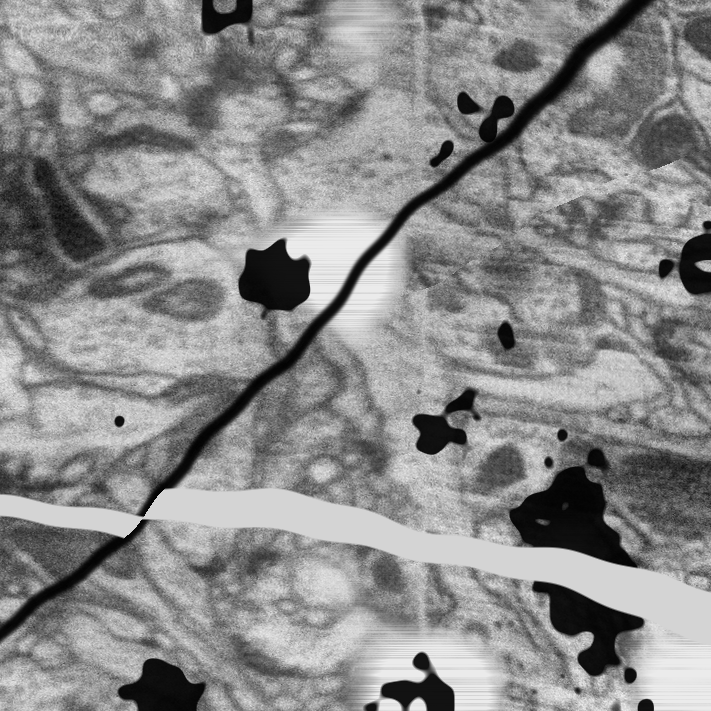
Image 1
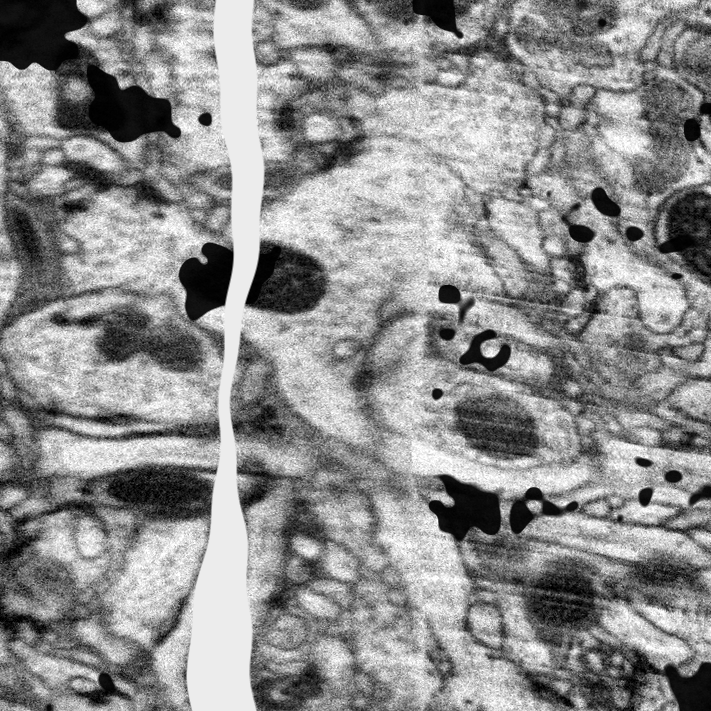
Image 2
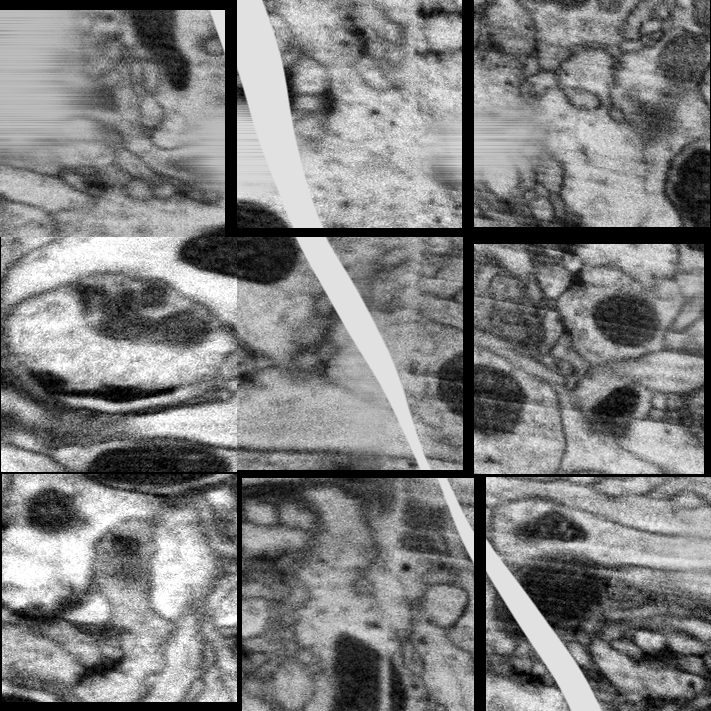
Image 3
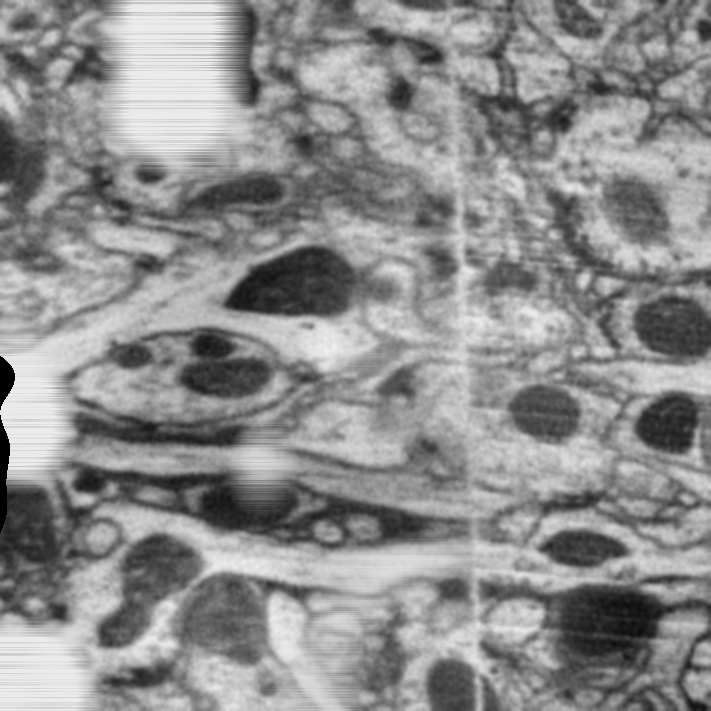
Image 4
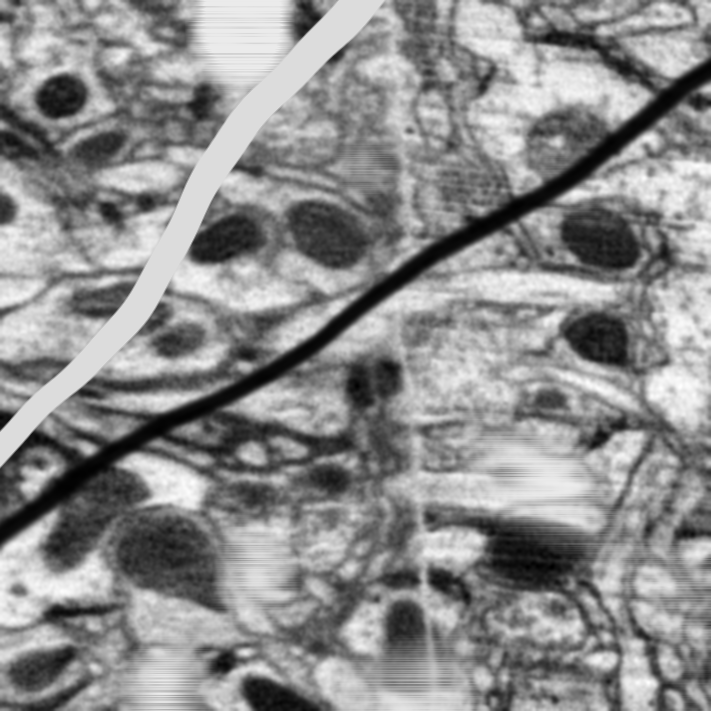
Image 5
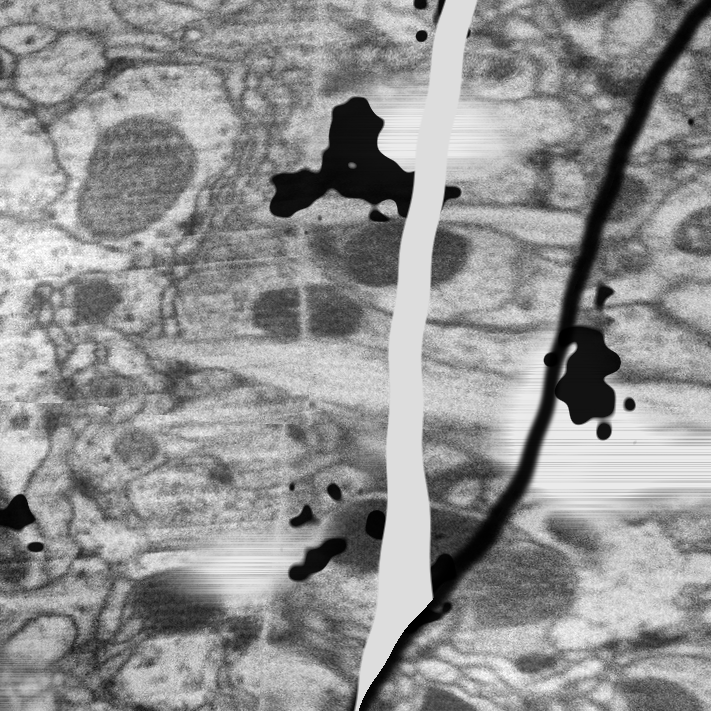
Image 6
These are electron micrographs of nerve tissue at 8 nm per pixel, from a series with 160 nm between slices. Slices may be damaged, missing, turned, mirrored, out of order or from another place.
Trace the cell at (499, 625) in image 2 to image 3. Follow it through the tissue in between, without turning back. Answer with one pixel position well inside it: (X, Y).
(446, 605)

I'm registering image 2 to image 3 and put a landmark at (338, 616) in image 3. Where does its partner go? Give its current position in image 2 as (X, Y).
(378, 633)

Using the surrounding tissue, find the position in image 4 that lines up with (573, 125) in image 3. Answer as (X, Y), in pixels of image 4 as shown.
(603, 157)

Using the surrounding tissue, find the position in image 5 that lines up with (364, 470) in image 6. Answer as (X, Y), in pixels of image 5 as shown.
(330, 424)

